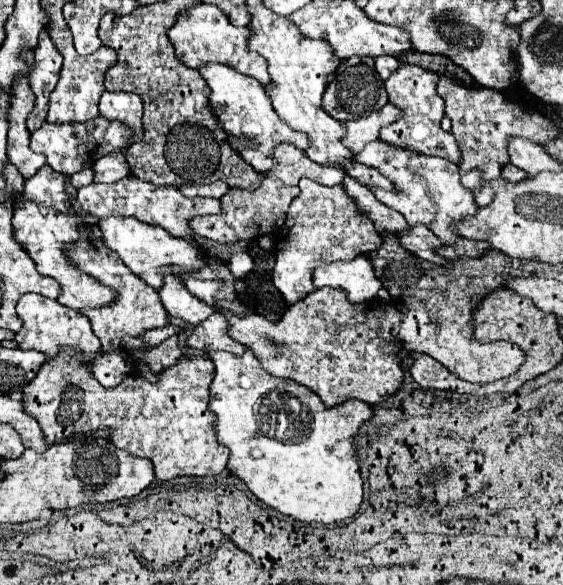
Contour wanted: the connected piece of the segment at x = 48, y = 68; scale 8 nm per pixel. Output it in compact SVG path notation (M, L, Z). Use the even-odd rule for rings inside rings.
M47 28L39 34L39 44L35 48L35 62L27 74L29 86L35 94L35 108L27 118L27 128L29 132L35 132L47 116L47 102L49 94L53 92L57 80L59 80L59 70L63 64L63 56L57 52L53 46Z

